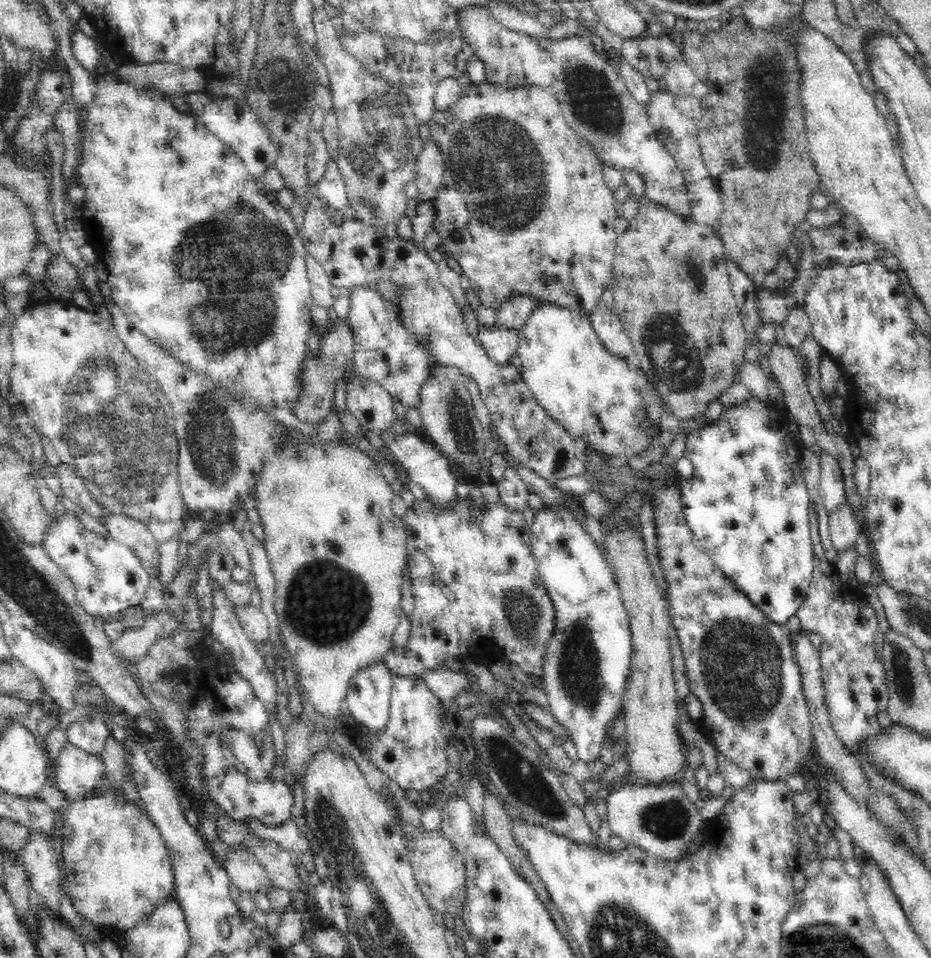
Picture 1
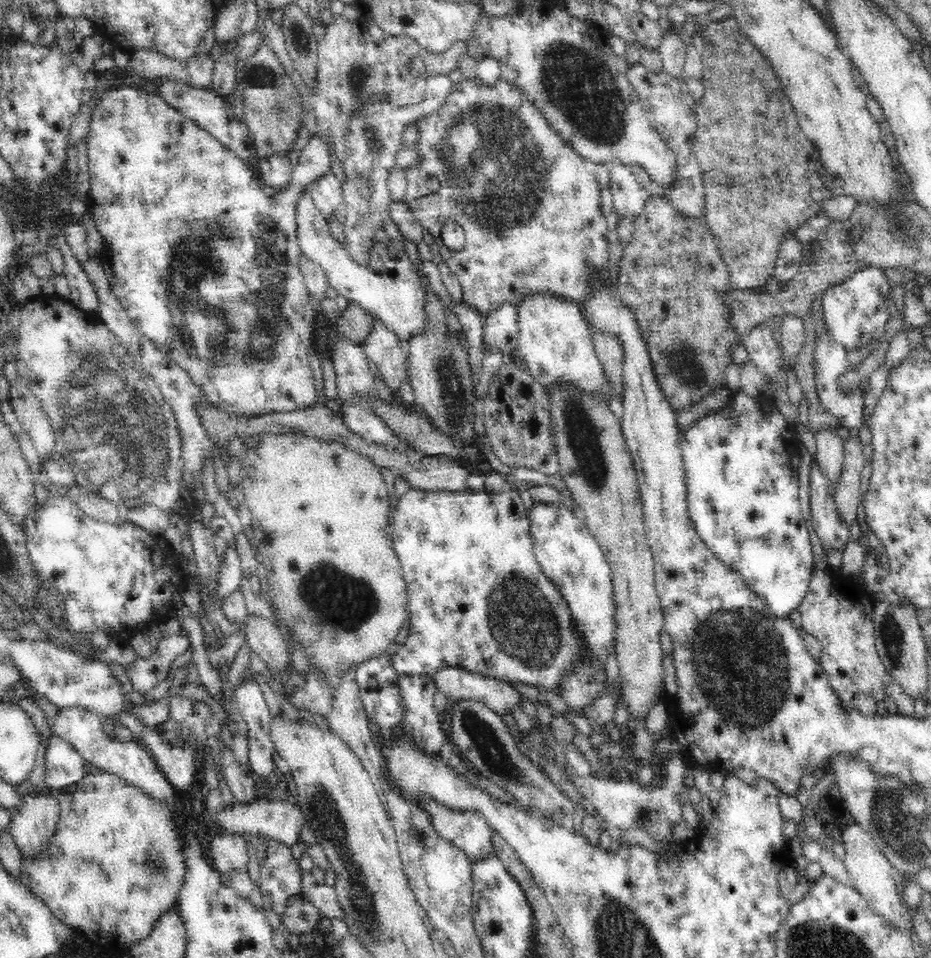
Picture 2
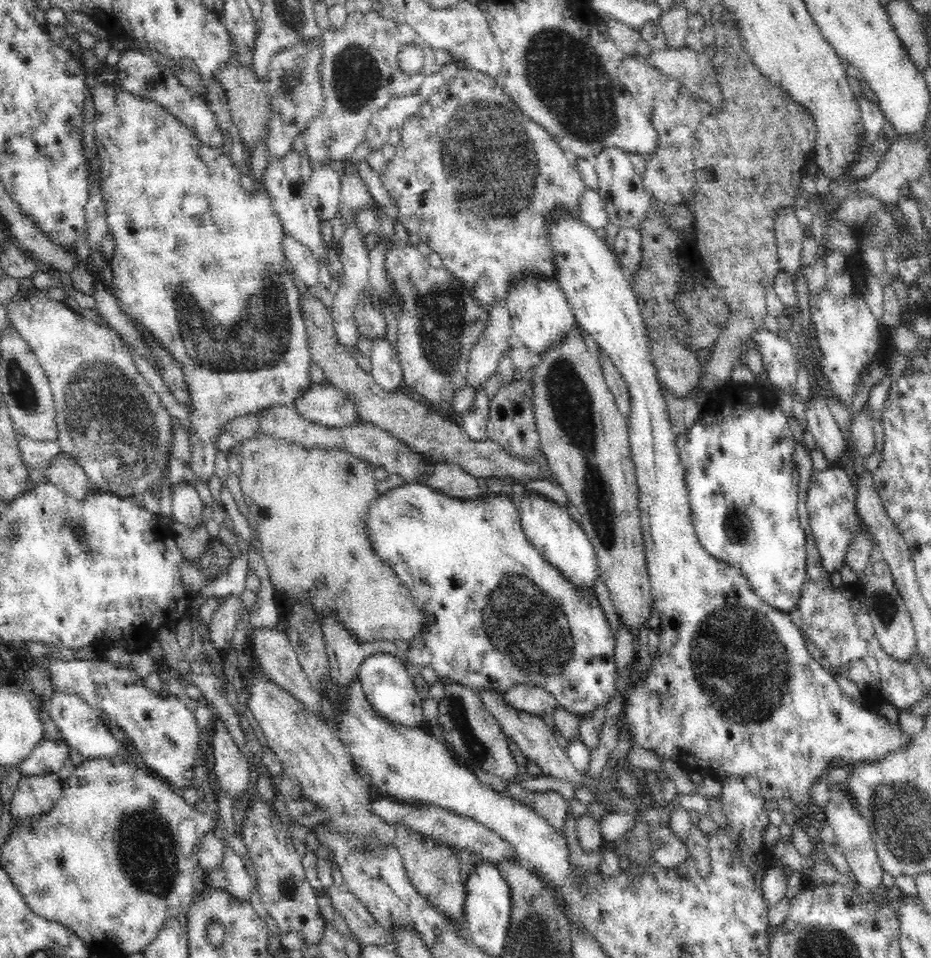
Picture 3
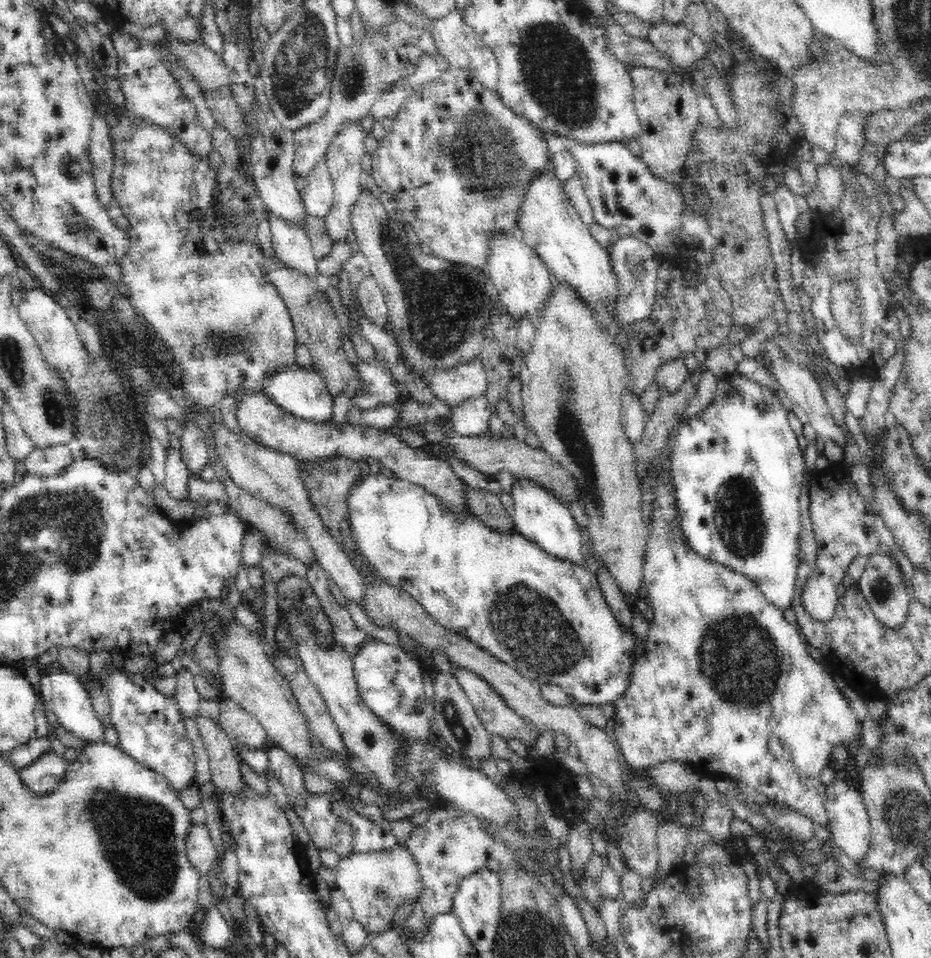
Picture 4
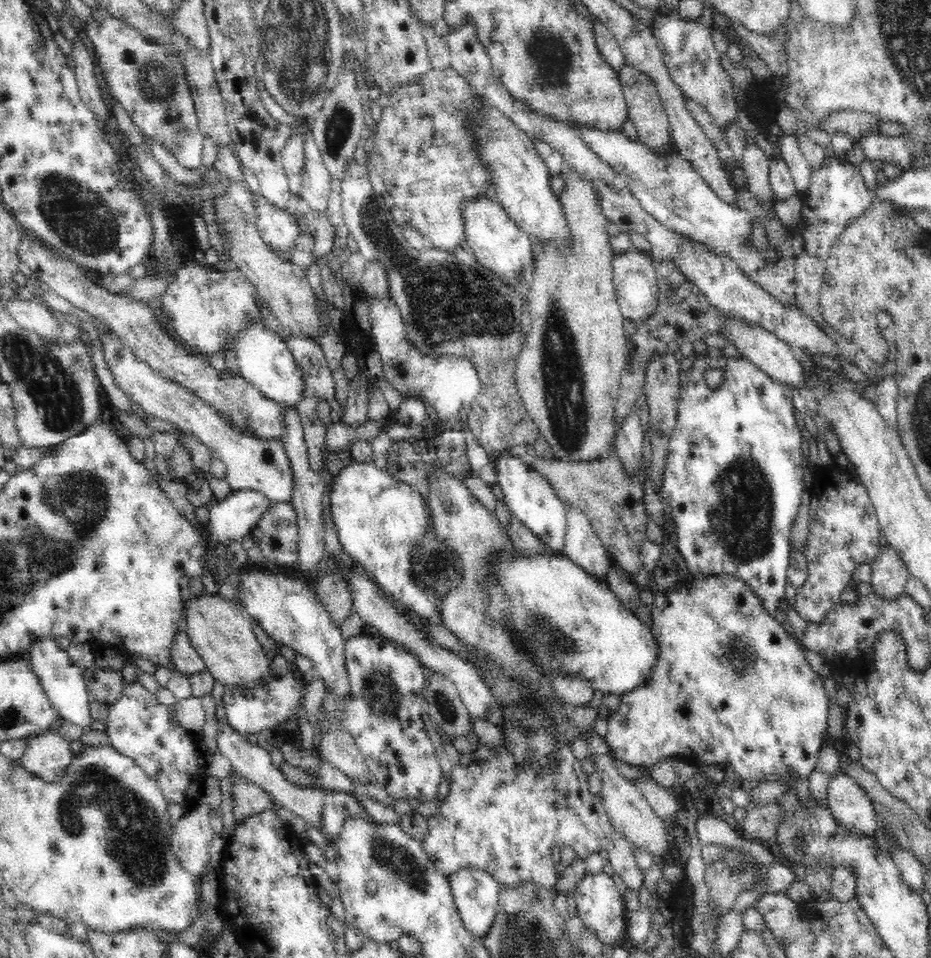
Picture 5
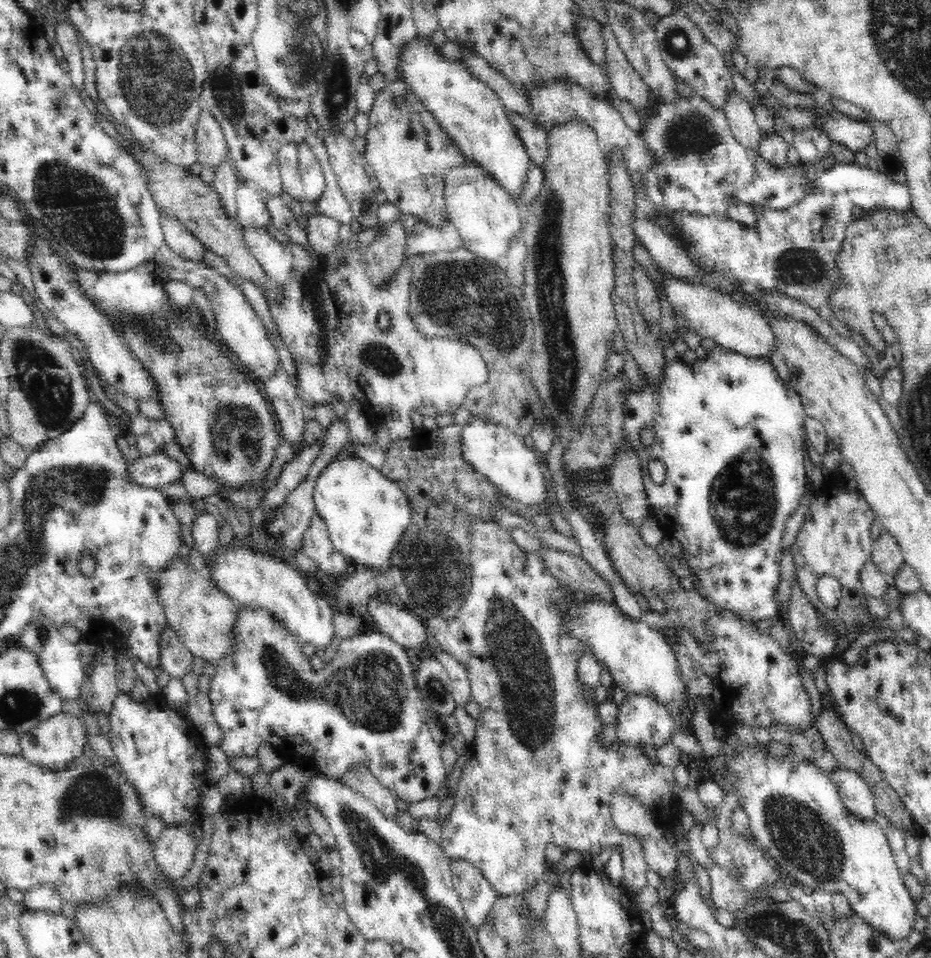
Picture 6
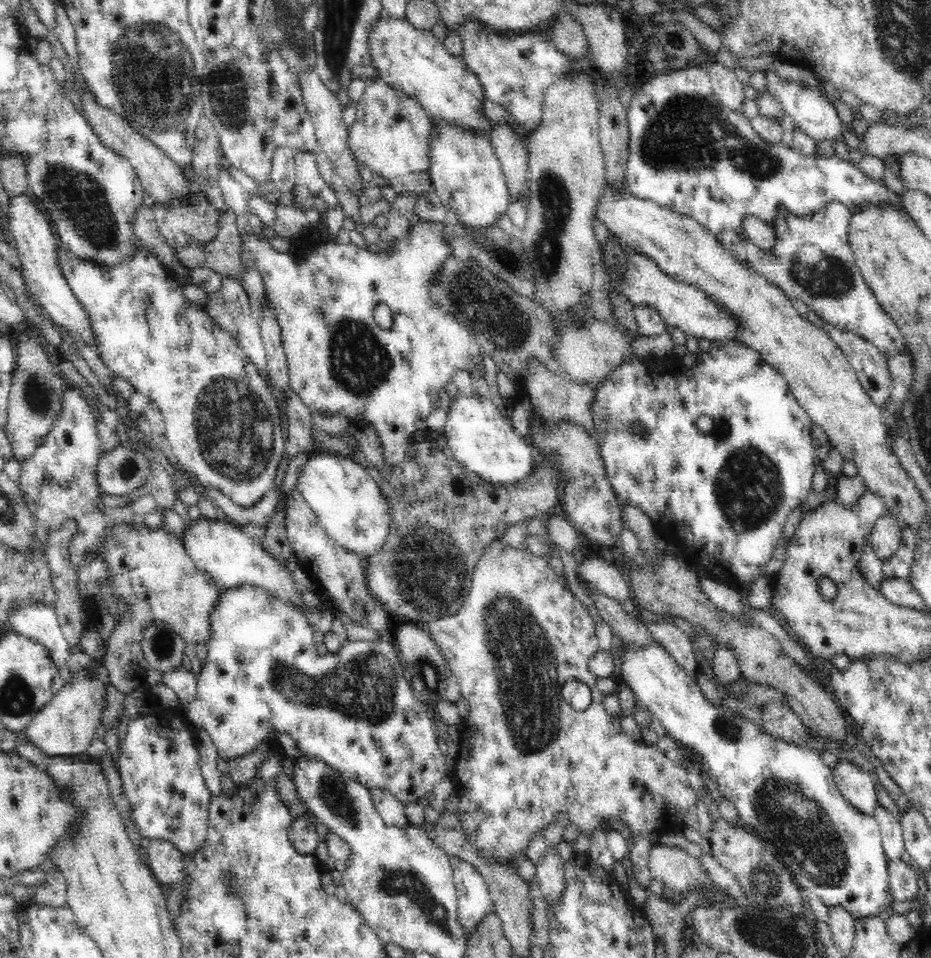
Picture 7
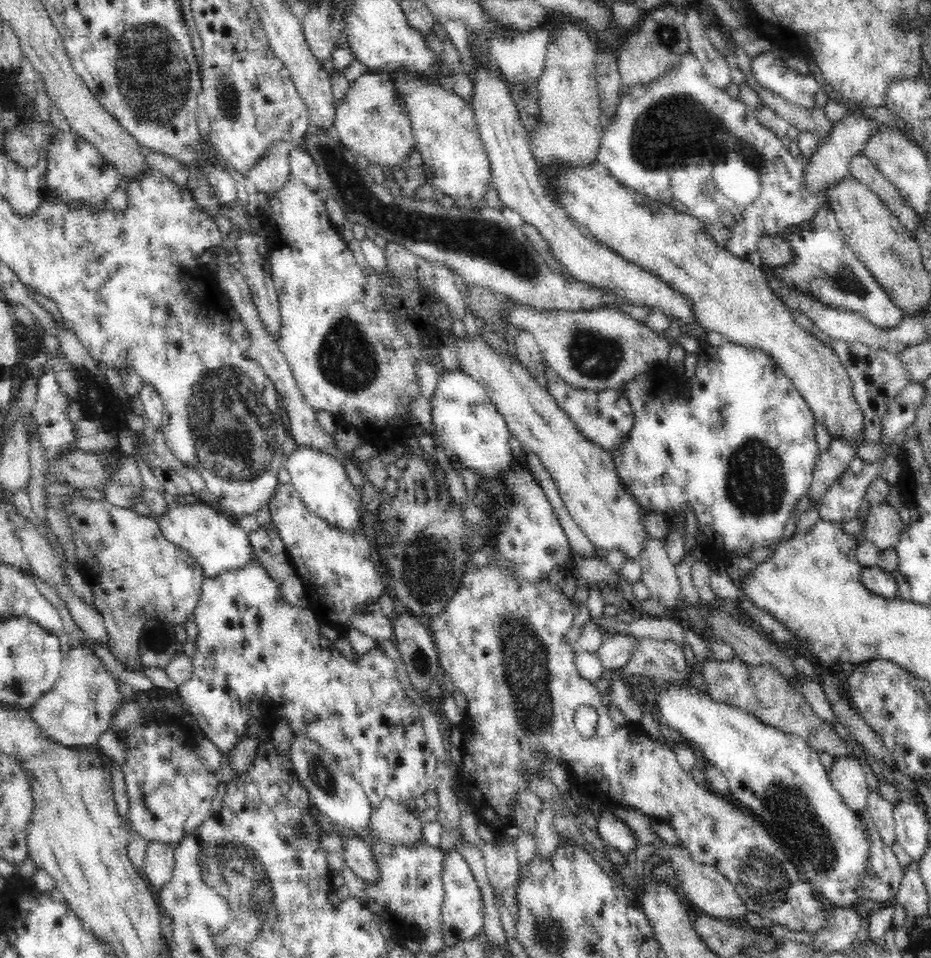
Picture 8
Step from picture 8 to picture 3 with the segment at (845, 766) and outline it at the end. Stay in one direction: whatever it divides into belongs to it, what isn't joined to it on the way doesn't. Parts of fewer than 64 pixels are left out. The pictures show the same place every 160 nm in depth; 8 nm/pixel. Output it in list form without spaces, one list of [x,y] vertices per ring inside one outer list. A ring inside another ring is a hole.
[[[832,791],[828,800],[828,806],[824,808],[824,818],[833,828],[835,841],[840,847],[841,853],[846,857],[846,862],[850,867],[852,879],[858,881],[860,886],[868,891],[874,892],[882,887],[883,868],[877,856],[876,843],[872,841],[871,830],[868,823],[855,810],[855,805],[851,803],[851,798],[842,791]]]

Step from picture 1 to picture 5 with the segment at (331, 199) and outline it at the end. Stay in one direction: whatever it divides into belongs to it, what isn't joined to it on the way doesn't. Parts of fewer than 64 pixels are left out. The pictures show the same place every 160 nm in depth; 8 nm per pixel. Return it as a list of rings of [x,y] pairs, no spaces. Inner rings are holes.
[[[306,132],[306,165],[299,197],[306,200],[311,212],[322,215],[328,210],[332,190],[332,177],[324,165],[321,152],[311,133]]]

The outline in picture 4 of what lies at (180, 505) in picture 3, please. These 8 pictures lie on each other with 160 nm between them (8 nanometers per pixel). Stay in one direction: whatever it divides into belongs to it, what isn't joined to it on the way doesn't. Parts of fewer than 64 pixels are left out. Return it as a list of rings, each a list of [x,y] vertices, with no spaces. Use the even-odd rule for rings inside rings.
[[[170,447],[166,451],[165,480],[162,485],[166,493],[180,504],[191,501],[190,487],[188,487],[190,474],[191,472],[181,459],[180,452]]]

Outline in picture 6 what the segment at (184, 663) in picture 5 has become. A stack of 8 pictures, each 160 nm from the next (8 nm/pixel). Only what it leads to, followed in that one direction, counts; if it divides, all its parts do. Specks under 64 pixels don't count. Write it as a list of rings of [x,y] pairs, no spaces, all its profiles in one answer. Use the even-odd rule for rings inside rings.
[[[170,626],[162,633],[160,664],[172,678],[182,679],[191,671],[195,660],[192,654],[179,638],[179,634]]]

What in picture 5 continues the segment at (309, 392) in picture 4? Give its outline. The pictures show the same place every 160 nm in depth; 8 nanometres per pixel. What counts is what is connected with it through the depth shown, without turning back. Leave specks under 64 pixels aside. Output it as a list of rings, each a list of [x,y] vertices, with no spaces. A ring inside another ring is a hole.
[[[252,324],[236,344],[236,355],[240,375],[256,388],[265,398],[272,400],[284,409],[298,409],[301,406],[308,386],[300,373],[298,364],[286,342],[263,324]]]

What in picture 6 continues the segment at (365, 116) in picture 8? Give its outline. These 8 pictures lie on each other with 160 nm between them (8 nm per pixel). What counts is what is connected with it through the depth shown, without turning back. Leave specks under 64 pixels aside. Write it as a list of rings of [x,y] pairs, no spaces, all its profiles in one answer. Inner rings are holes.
[[[402,80],[386,83],[376,93],[368,119],[363,158],[386,194],[386,202],[397,206],[400,214],[410,214],[417,222],[442,228],[450,220],[444,200],[446,176],[452,170],[469,166],[462,149],[454,144],[436,117],[412,92],[411,86]]]

